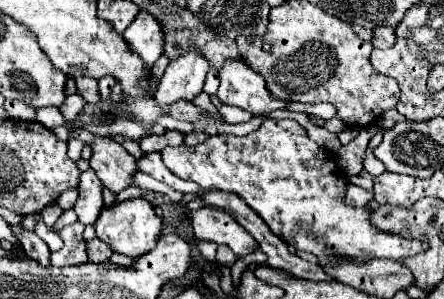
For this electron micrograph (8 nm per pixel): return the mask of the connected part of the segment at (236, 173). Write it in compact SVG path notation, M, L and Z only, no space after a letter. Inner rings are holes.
M265 120L259 130L251 132L249 136L233 136L233 134L217 134L209 136L205 142L197 146L179 146L179 148L163 148L161 150L165 166L183 180L193 180L205 190L221 190L221 192L235 192L241 200L247 200L255 212L263 218L263 222L271 228L275 236L283 242L293 244L297 250L311 252L319 258L319 266L327 264L333 256L353 258L353 260L373 260L373 258L389 258L401 260L407 256L415 256L427 248L421 240L405 240L395 234L387 234L377 230L367 218L371 214L369 208L351 208L343 204L345 194L345 180L337 170L335 154L327 152L319 144L315 144L303 126L295 120Z

